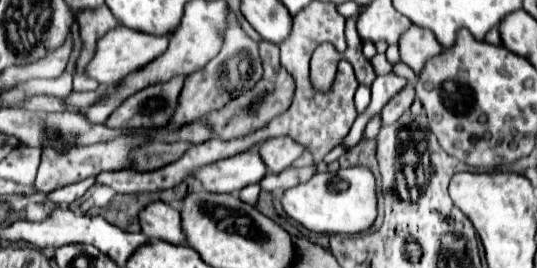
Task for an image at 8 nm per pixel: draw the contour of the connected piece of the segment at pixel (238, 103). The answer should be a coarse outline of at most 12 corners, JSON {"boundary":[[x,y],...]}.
{"boundary":[[260,46],[264,76],[204,118],[222,140],[290,108],[294,80],[278,46]]}

